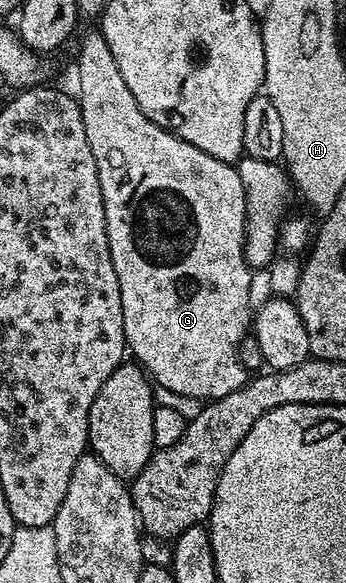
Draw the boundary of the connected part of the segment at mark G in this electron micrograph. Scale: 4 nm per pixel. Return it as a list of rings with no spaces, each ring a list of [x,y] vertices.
[[[93,27],[90,33],[81,37],[81,46],[77,49],[77,102],[81,104],[83,128],[87,130],[87,143],[91,143],[91,155],[95,155],[95,167],[99,171],[99,187],[103,191],[103,211],[107,219],[107,239],[111,247],[111,263],[115,263],[115,275],[119,275],[119,295],[123,299],[123,331],[125,343],[130,354],[135,356],[136,364],[156,384],[165,388],[166,394],[174,393],[177,397],[194,397],[197,403],[217,401],[223,395],[231,395],[231,391],[239,391],[249,380],[250,370],[245,369],[237,358],[240,341],[251,329],[251,305],[249,296],[253,293],[254,270],[245,261],[245,223],[247,199],[244,191],[244,180],[239,177],[236,164],[220,161],[207,151],[199,151],[182,137],[174,135],[170,130],[159,127],[143,115],[139,103],[135,103],[135,95],[127,83],[123,83],[123,75],[119,75],[119,63],[115,63],[115,55],[111,55],[111,47],[107,47],[107,39],[100,28]]]

